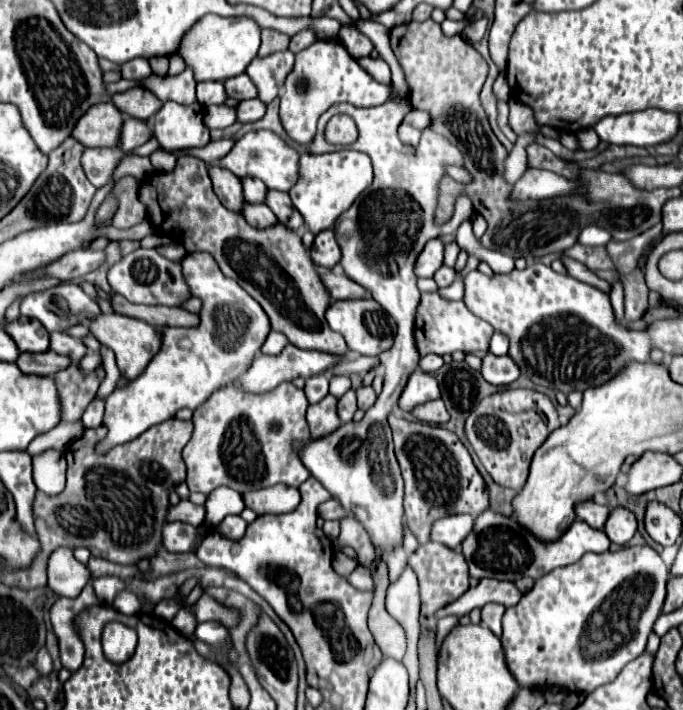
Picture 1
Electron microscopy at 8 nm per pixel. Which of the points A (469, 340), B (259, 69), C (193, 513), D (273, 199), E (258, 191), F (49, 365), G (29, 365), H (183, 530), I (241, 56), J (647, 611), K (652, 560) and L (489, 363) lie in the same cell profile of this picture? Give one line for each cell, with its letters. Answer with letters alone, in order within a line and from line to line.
A
B
C
D
E
F G
H
I
J K
L

